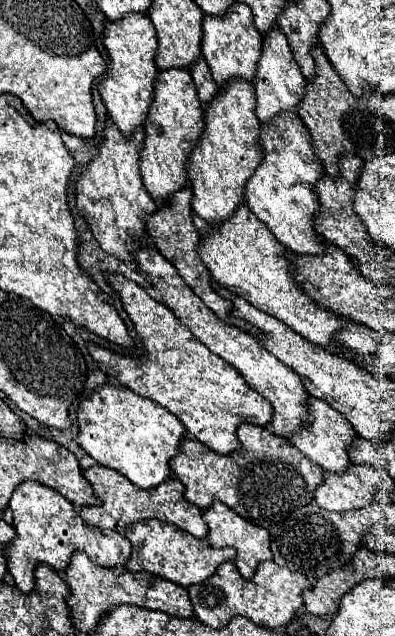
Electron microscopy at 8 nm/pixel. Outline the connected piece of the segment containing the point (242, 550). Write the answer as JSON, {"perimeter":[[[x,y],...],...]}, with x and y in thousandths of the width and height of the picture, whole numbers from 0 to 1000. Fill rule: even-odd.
{"perimeter":[[[539,789],[539,796],[514,805],[514,818],[529,827],[529,840],[524,840],[529,858],[539,858],[539,862],[585,858],[585,862],[600,865],[595,887],[600,887],[615,909],[641,909],[651,890],[661,884],[671,884],[671,881],[691,877],[691,871],[681,865],[681,836],[671,830],[661,830],[661,827],[646,827],[646,824],[625,821],[620,814],[610,814],[605,808],[580,802],[565,789]]]}

